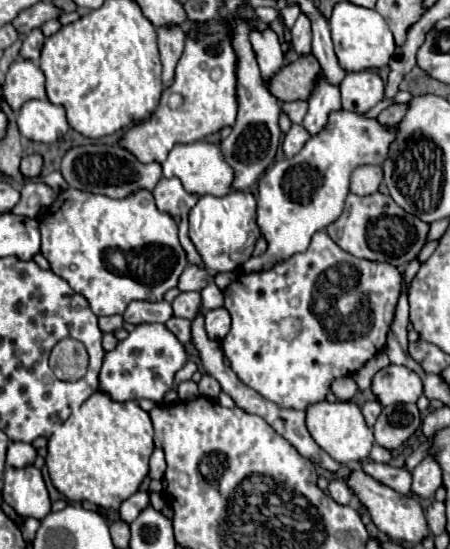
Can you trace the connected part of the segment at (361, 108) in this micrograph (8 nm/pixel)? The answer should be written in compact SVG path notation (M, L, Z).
M351 72L341 82L343 108L351 112L367 112L383 100L383 80L371 72Z

